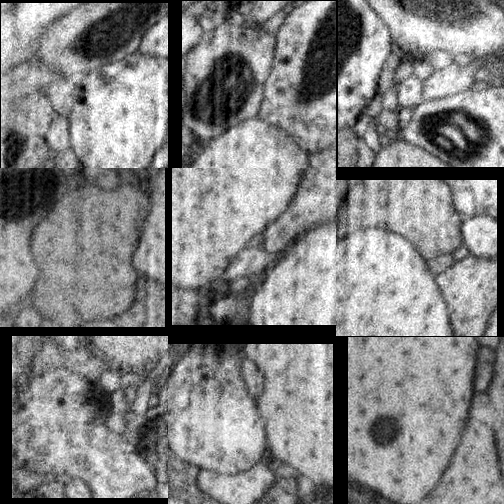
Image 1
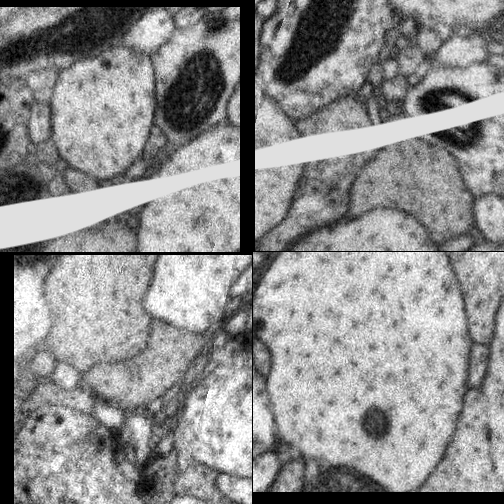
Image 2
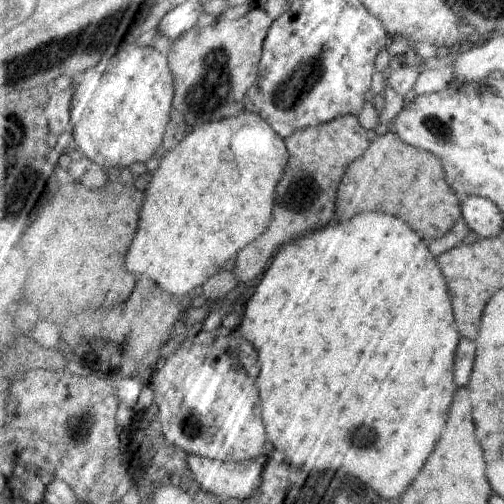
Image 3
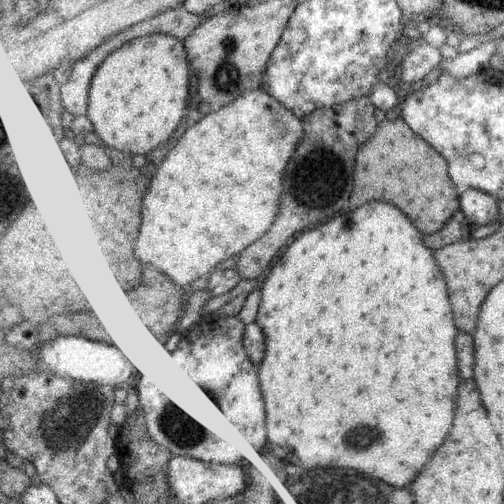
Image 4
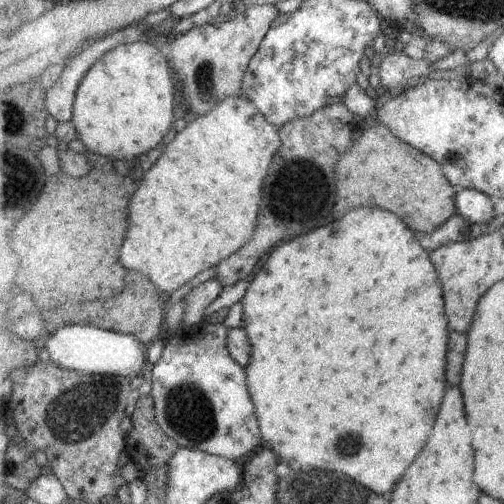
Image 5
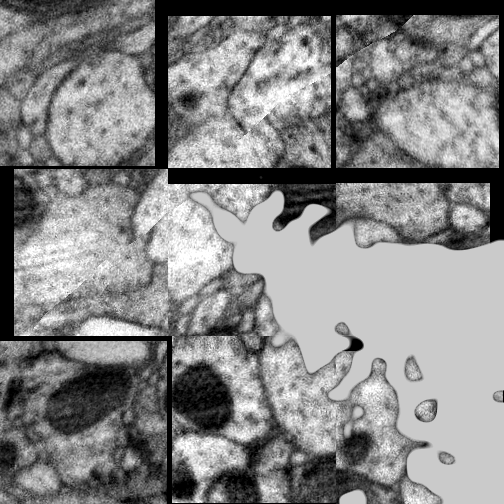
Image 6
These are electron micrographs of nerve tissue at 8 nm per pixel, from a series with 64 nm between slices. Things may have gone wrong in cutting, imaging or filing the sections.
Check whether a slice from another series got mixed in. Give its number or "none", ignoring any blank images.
none

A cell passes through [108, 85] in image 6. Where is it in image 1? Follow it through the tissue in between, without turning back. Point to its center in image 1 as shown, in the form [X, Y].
[121, 116]

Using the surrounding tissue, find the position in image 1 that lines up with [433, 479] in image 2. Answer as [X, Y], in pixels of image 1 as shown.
[437, 486]

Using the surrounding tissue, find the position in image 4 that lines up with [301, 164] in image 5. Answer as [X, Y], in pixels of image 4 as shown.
[322, 151]

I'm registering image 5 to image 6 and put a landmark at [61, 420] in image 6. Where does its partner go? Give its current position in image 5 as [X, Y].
[60, 429]

